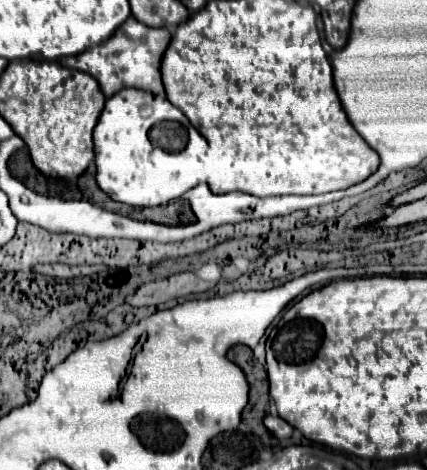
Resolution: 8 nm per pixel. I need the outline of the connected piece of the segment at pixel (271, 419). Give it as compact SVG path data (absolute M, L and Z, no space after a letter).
M266 415L264 417L264 425L278 439L284 439L284 437L292 435L292 427L286 421L282 421L278 415Z

